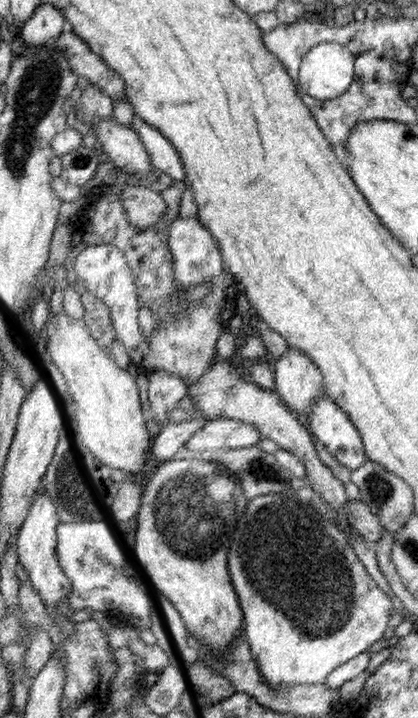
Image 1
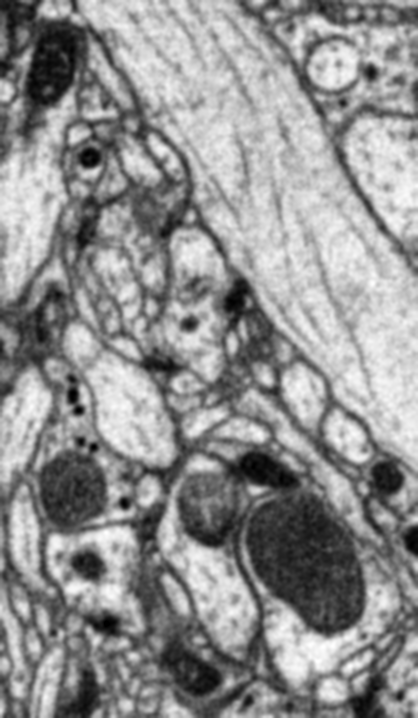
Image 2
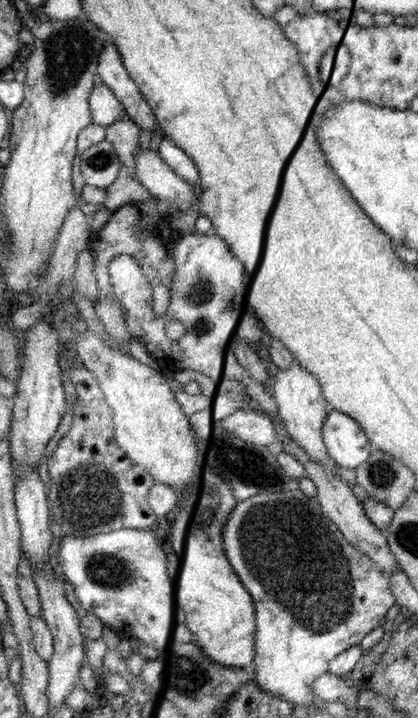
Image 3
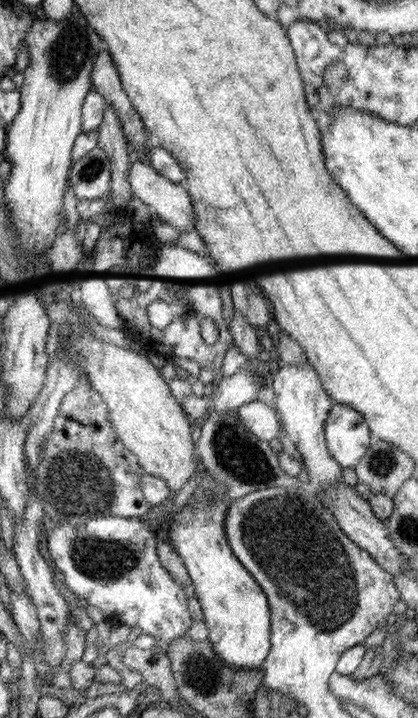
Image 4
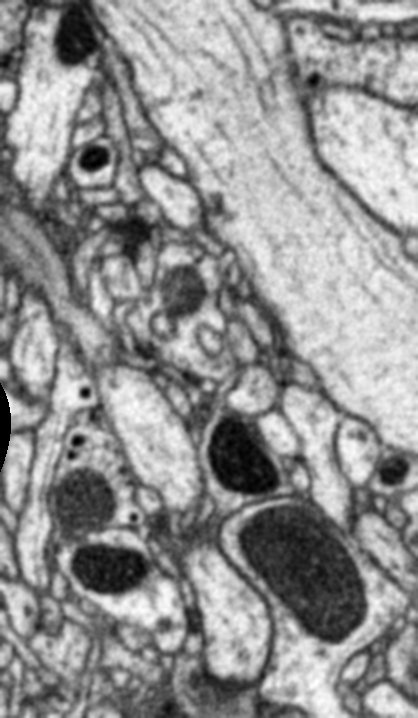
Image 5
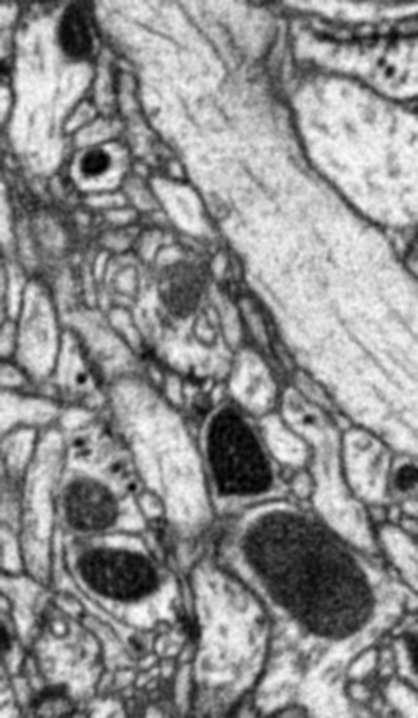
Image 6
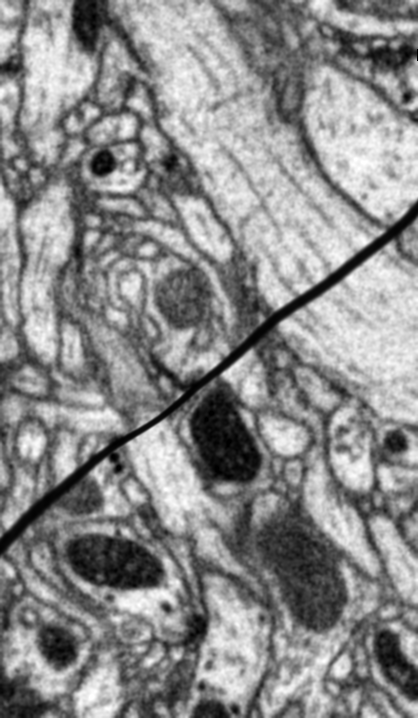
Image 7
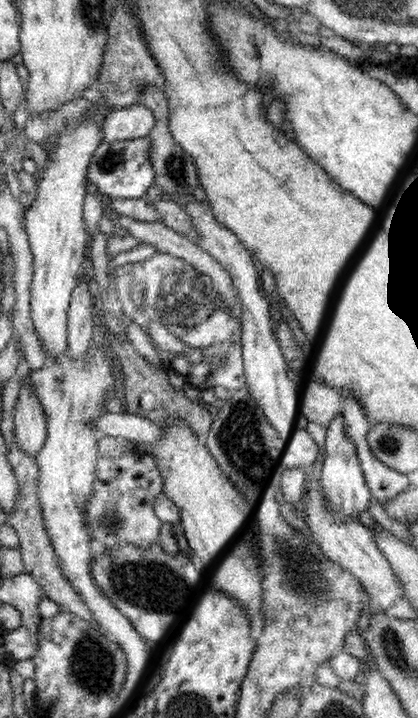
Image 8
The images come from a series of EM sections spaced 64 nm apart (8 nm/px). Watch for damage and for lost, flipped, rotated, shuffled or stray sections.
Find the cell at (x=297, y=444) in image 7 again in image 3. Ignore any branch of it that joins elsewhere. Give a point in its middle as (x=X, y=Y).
(x=251, y=426)

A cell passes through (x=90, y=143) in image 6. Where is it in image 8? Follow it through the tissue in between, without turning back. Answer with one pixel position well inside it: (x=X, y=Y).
(x=130, y=124)

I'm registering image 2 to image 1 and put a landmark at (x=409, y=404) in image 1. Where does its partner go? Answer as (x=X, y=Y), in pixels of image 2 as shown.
(x=412, y=400)

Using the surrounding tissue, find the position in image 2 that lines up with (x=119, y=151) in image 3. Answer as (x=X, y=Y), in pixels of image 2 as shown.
(x=109, y=148)

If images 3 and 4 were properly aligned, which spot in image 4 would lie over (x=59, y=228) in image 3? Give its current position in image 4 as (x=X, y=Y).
(x=53, y=247)

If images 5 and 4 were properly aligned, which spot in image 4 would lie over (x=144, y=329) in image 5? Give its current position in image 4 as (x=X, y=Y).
(x=141, y=318)

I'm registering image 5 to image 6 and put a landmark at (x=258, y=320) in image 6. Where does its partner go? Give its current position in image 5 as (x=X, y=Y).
(x=265, y=325)

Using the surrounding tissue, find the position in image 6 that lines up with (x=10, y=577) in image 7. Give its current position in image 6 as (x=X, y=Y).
(x=36, y=591)

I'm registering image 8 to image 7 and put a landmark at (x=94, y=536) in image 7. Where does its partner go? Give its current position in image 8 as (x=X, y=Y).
(x=123, y=558)

